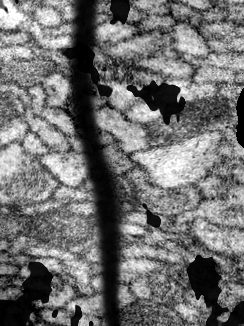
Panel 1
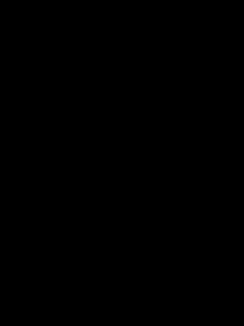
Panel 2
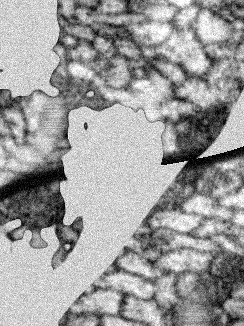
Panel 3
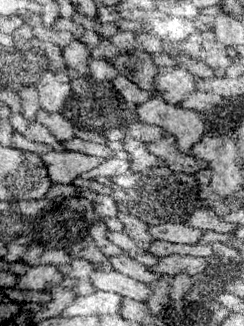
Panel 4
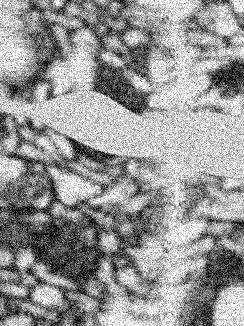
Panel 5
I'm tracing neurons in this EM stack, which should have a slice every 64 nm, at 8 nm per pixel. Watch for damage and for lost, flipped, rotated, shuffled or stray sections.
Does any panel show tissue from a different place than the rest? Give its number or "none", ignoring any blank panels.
none

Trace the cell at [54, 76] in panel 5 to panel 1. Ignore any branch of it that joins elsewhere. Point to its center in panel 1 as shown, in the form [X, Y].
[59, 90]

